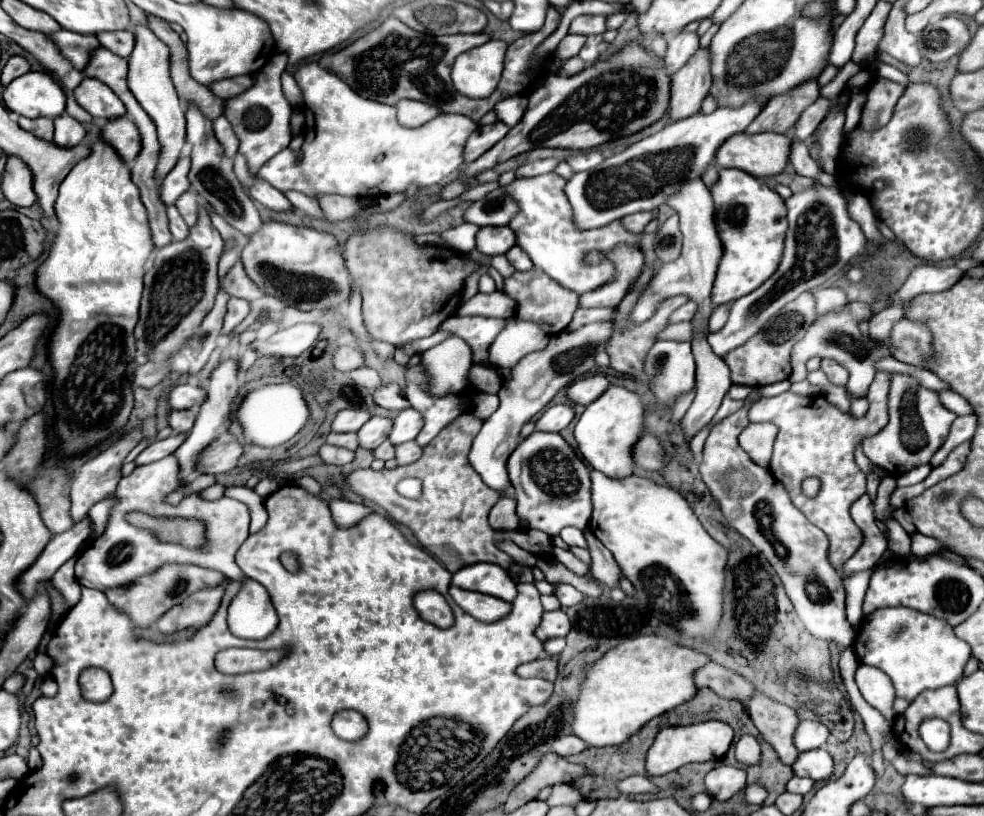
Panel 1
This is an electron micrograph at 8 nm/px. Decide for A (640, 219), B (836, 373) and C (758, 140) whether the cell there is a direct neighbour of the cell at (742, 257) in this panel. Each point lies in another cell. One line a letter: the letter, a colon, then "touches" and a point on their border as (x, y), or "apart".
A: apart
B: apart
C: touches (744, 171)

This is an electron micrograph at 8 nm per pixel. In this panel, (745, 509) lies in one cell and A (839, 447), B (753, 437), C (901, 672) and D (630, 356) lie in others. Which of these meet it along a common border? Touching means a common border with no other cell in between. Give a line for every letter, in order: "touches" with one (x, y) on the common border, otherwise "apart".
A: touches (825, 535)
B: touches (743, 449)
C: touches (856, 636)
D: apart

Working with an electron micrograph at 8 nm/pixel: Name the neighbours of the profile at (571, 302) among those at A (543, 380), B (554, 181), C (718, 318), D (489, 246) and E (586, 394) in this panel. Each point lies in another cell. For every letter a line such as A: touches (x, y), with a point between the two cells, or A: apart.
A: touches (558, 333)
B: touches (556, 281)
C: apart
D: apart
E: apart

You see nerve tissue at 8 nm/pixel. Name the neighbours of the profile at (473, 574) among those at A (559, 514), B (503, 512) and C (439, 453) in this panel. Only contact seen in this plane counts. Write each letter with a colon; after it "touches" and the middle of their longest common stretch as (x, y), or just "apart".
A: apart
B: apart
C: touches (482, 561)

